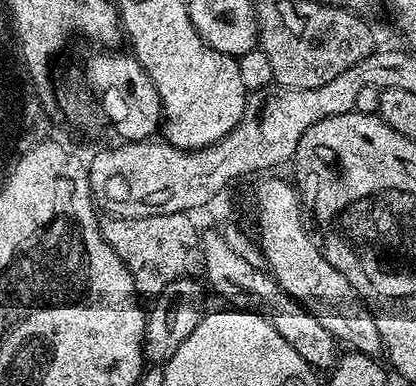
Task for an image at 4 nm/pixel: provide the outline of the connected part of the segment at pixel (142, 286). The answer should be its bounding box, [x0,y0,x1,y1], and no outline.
[101,213,203,297]

